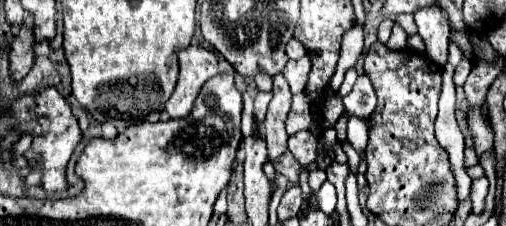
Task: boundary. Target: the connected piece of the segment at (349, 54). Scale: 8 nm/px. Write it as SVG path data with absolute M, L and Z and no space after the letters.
M356 26L356 28L348 30L348 34L342 38L338 68L330 80L330 86L334 88L334 92L340 90L346 70L356 64L356 60L362 54L362 48L364 48L364 32L362 32L362 26Z

